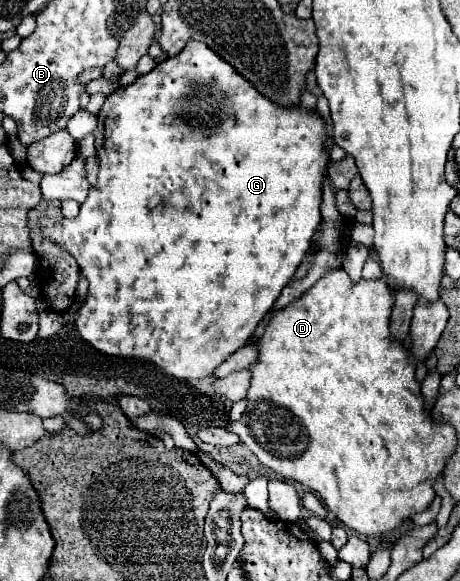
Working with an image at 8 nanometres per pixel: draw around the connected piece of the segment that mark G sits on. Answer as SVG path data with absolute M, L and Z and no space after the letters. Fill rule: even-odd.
M188 41L182 53L164 59L150 73L140 75L132 85L120 87L106 97L106 103L98 115L94 137L100 159L98 183L90 187L88 199L80 207L80 215L76 219L64 217L62 221L54 221L48 215L38 219L40 235L64 247L76 259L80 273L90 283L86 305L82 305L76 319L76 329L84 341L88 341L104 355L150 361L176 379L210 377L220 363L224 363L234 351L250 341L256 325L270 311L272 303L308 253L310 239L320 223L322 177L328 165L324 121L320 115L306 109L288 113L288 109L276 109L276 105L268 105L268 101L264 101L264 97L260 97L260 93L256 93L256 89L252 89L252 85L248 85L248 81L244 81L244 77L232 69L232 65L208 49L208 45L200 41Z

